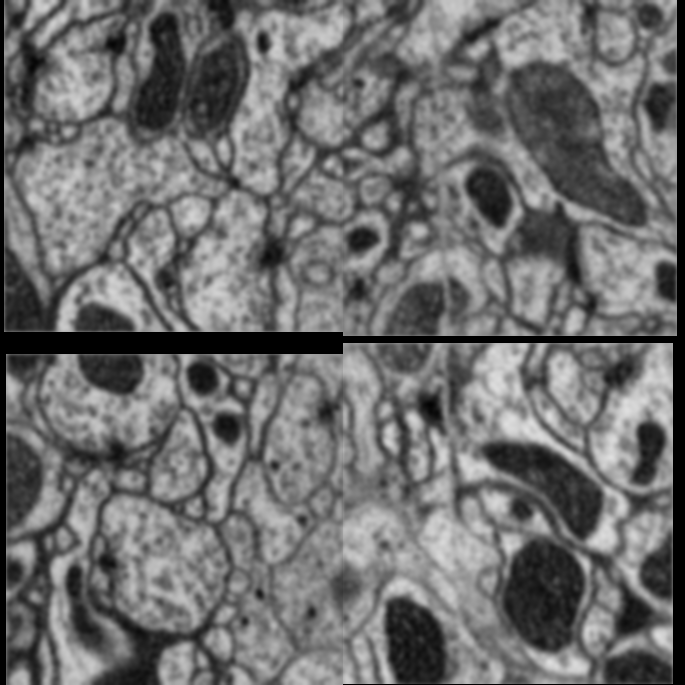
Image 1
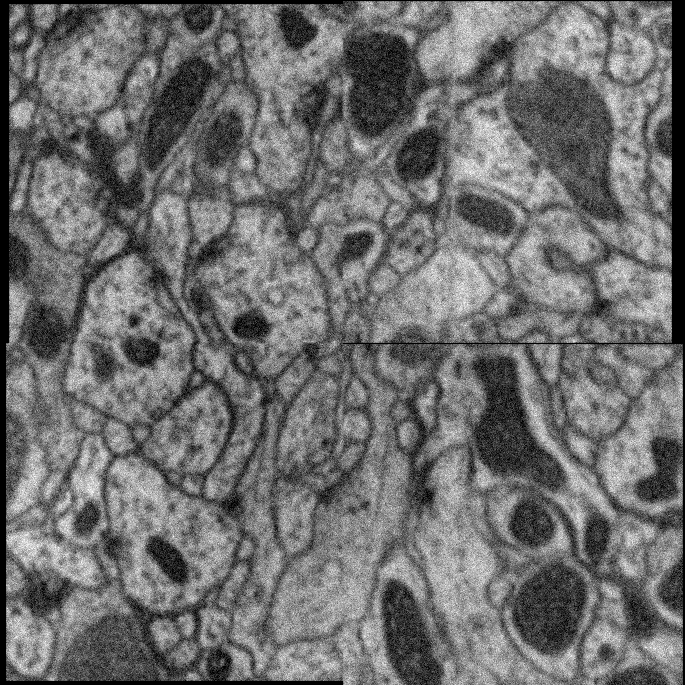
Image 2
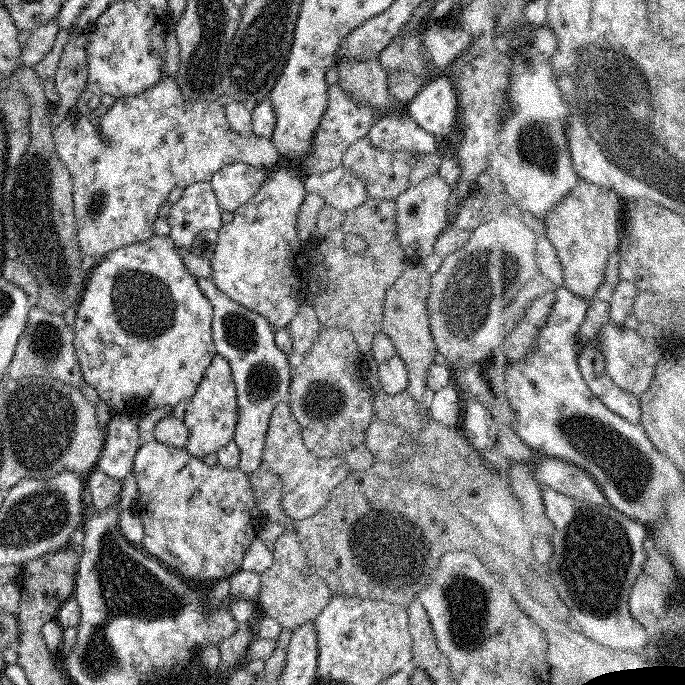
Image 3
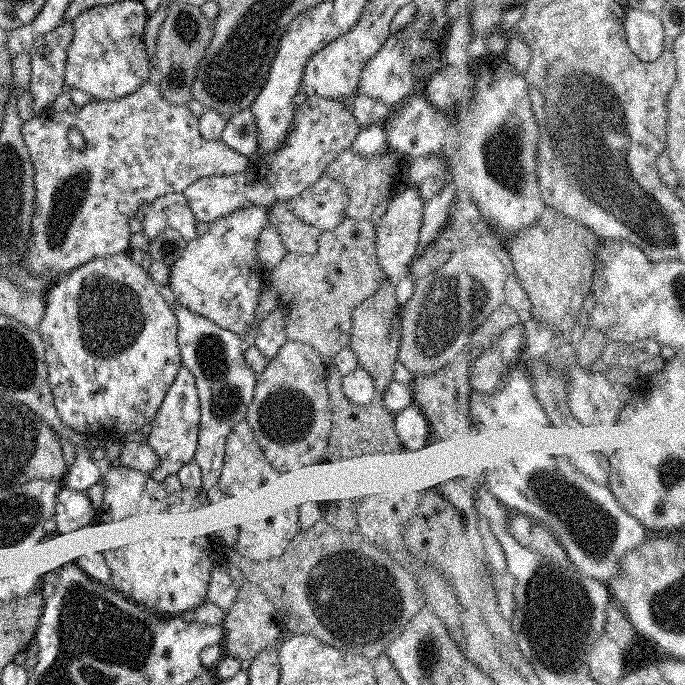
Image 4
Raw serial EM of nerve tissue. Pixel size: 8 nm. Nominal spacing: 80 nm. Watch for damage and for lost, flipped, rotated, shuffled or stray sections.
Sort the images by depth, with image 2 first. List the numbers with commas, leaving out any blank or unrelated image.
2, 1, 3, 4

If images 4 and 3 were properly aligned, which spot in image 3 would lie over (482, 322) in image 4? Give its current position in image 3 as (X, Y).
(514, 293)

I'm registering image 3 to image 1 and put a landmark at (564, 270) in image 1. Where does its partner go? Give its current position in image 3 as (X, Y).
(615, 244)

